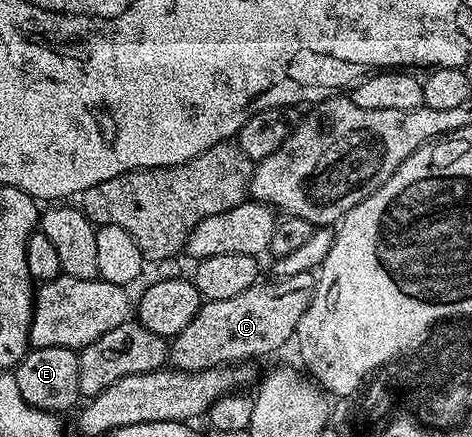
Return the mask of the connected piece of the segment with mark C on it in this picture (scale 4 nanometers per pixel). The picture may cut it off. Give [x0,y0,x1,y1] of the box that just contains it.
[170,272,317,370]

